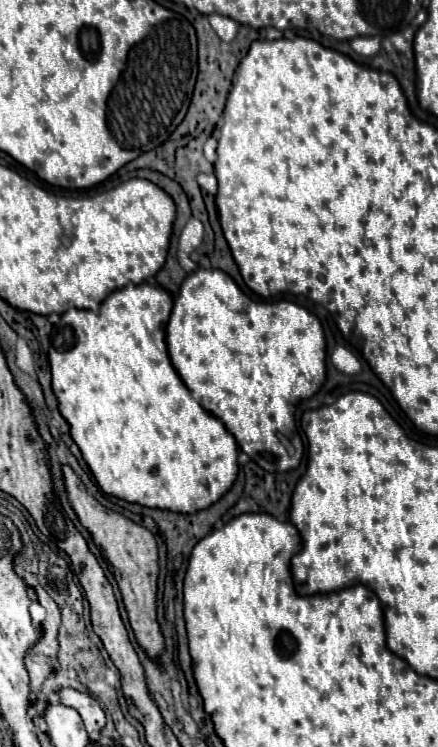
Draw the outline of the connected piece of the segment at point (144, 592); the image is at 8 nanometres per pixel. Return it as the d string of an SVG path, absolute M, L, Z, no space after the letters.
M61 465L65 491L69 505L77 513L81 525L91 533L95 545L103 551L103 557L111 565L111 571L115 575L115 581L119 585L131 629L137 637L137 643L147 651L151 659L155 659L163 651L163 635L157 625L157 575L159 575L159 563L157 563L157 543L155 537L141 525L133 523L131 519L103 507L97 499L93 499L87 489L83 487L81 479L71 471L69 465Z

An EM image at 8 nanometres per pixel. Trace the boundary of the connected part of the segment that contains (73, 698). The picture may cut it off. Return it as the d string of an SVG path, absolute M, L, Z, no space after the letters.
M59 689L57 695L63 705L73 707L81 715L87 731L99 731L105 725L105 713L89 693L81 693L75 689Z

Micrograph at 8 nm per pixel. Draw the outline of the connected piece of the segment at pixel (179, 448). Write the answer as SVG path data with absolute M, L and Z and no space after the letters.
M141 283L141 285L127 285L123 289L113 291L99 307L99 311L83 311L83 309L69 309L67 313L61 315L59 325L51 331L51 347L49 347L49 365L51 365L51 389L53 395L57 397L57 407L59 413L63 415L63 419L69 423L69 433L71 439L77 443L85 463L89 465L97 485L113 497L119 497L123 501L129 503L139 503L143 507L151 507L151 509L165 509L165 511L175 511L175 513L197 513L203 511L207 507L211 507L213 503L217 503L233 485L235 477L237 477L237 443L233 439L233 435L223 427L223 423L209 415L189 393L189 389L183 385L183 381L179 379L177 371L173 369L169 355L167 355L167 347L165 347L165 327L169 321L169 313L171 313L173 301L169 297L169 293L157 285L149 285L149 283Z

